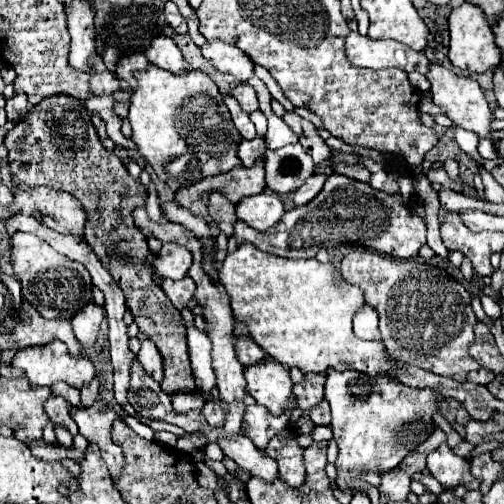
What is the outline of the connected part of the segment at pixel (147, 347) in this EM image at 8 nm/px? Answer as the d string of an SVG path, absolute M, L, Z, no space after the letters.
M151 340L143 342L137 358L143 364L143 368L147 370L147 374L151 374L151 378L155 378L157 382L163 380L163 356Z

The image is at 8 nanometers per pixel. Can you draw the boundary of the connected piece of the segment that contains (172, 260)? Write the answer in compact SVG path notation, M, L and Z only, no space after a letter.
M163 244L151 266L159 278L179 280L187 274L187 270L191 268L191 262L193 262L193 256L189 250L183 250L181 246Z

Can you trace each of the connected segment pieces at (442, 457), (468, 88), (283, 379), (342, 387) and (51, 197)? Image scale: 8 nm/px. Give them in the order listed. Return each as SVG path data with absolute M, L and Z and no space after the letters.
M441 444L427 456L427 468L441 482L443 488L467 486L469 490L477 490L481 484L477 478L471 476L469 460L455 456L447 444Z
M431 64L429 66L429 74L427 74L427 80L431 82L431 96L433 96L433 102L441 108L447 110L447 116L453 120L455 126L459 128L465 128L465 130L471 130L475 132L479 138L491 138L493 142L497 142L491 134L491 122L493 122L493 112L489 110L487 106L487 100L485 100L485 94L479 86L479 82L475 78L469 78L469 76L463 76L461 72L455 72L455 70L447 70L439 64Z
M261 360L245 368L245 392L251 394L257 404L265 406L271 414L279 414L287 408L289 398L293 396L293 382L289 370L271 360Z
M327 372L325 400L331 404L331 430L339 448L335 460L337 486L349 490L351 480L361 478L361 472L385 474L393 470L435 430L433 412L439 410L439 398L441 396L431 388L409 388L387 376L371 378L359 372Z
M45 186L31 190L15 188L15 202L11 208L19 208L25 216L33 216L59 234L73 234L75 238L83 238L83 208L79 208L79 202L75 202L75 198L71 198L67 192Z

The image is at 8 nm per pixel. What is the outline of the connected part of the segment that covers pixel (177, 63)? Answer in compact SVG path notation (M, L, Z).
M157 36L149 48L143 52L147 56L147 60L163 70L169 70L173 74L189 70L185 58L181 56L181 50L177 48L177 44L173 42L173 38L167 36Z

